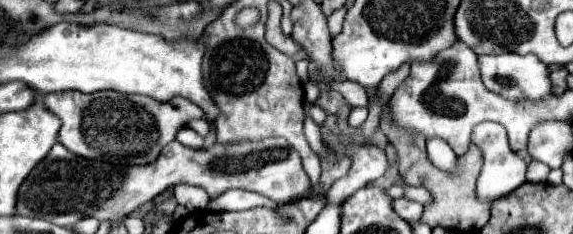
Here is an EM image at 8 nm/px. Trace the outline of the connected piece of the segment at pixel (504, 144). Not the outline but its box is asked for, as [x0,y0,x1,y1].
[472,121,526,203]

